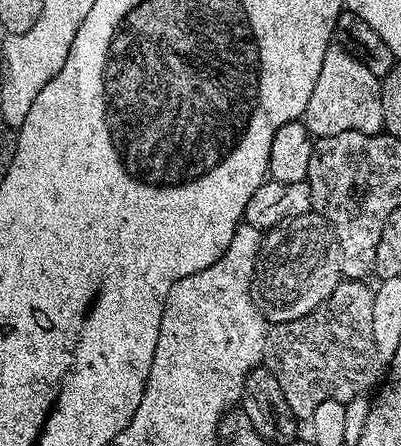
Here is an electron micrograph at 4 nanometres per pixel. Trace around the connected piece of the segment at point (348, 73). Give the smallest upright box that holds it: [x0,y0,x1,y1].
[303,46,385,138]

